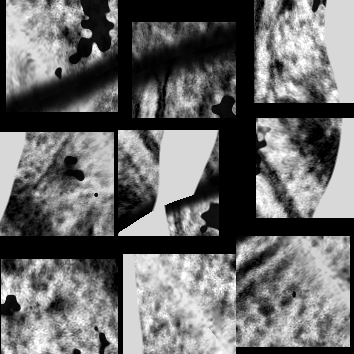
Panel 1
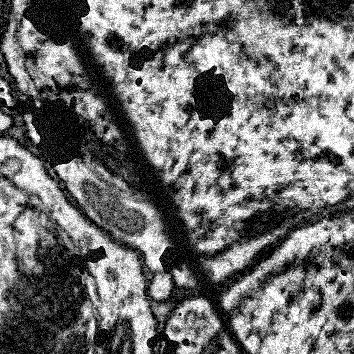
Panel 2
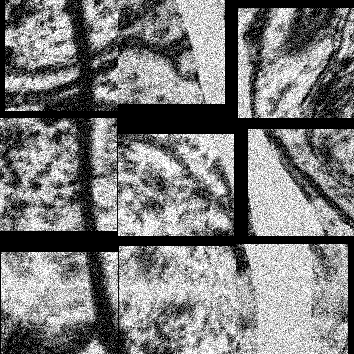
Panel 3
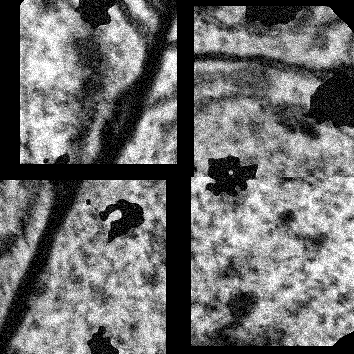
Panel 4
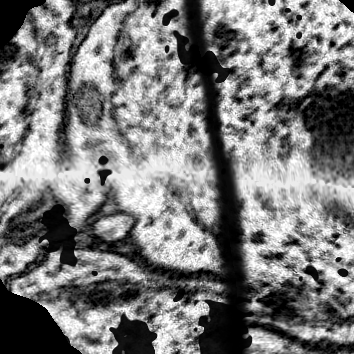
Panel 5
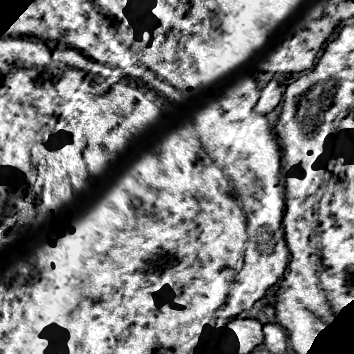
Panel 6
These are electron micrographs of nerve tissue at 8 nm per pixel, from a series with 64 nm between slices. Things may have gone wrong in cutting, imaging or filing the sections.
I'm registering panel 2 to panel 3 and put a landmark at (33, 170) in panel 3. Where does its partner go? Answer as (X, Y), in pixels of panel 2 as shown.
(269, 164)

